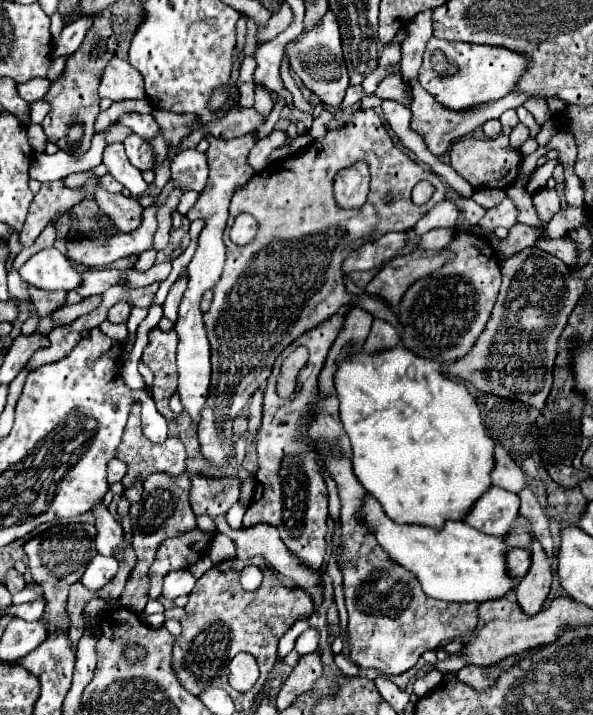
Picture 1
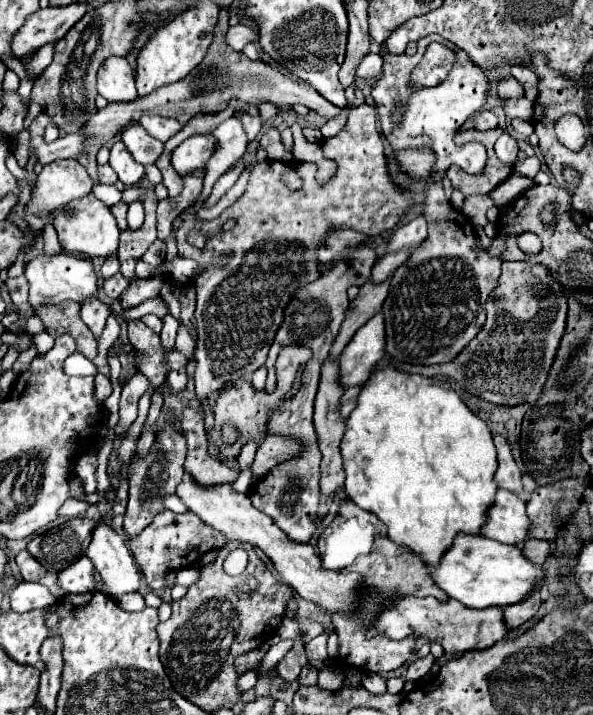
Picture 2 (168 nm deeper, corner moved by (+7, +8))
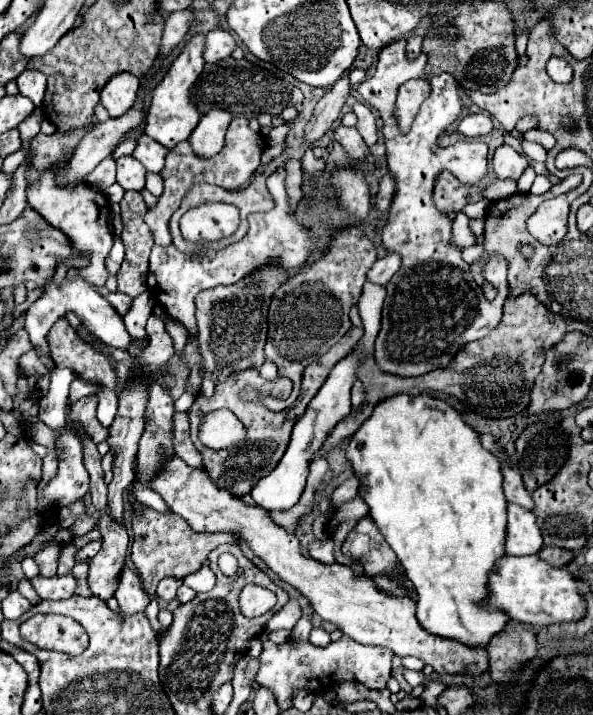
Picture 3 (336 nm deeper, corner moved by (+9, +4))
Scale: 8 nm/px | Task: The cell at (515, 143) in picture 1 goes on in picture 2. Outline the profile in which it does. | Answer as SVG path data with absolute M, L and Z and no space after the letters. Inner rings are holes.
M503 132L499 136L499 140L495 142L495 152L497 152L497 158L503 160L505 164L515 164L517 162L517 152L519 152L515 138L509 132Z

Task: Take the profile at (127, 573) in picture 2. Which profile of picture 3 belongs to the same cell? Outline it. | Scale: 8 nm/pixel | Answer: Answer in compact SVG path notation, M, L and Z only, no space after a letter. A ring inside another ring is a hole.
M125 566L119 574L115 598L117 598L123 614L143 612L151 600L151 596L141 588L141 578L129 566Z

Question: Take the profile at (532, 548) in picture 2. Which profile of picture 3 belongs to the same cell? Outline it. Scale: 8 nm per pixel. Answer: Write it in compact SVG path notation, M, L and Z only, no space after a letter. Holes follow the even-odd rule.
M545 546L545 548L541 548L541 552L539 552L537 556L539 556L543 562L561 568L561 566L565 566L565 564L573 558L573 552L571 552L571 550L557 548L557 546Z

